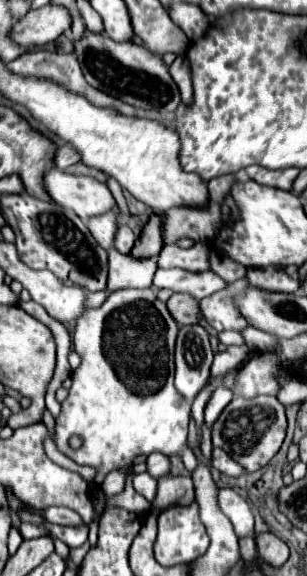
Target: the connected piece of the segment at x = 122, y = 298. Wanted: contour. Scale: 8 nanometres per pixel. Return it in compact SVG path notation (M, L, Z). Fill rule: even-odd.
M150 287L144 289L118 289L108 295L104 305L88 309L78 317L74 331L74 349L82 357L80 367L72 373L70 395L62 403L62 413L56 419L56 447L78 465L92 465L98 469L96 483L100 485L104 475L112 469L130 465L136 455L152 451L174 453L182 459L184 467L192 473L196 467L196 455L188 447L188 423L190 403L174 389L174 345L178 337L178 323L170 317L166 303L156 297ZM70 437L82 437L82 447L72 449Z

